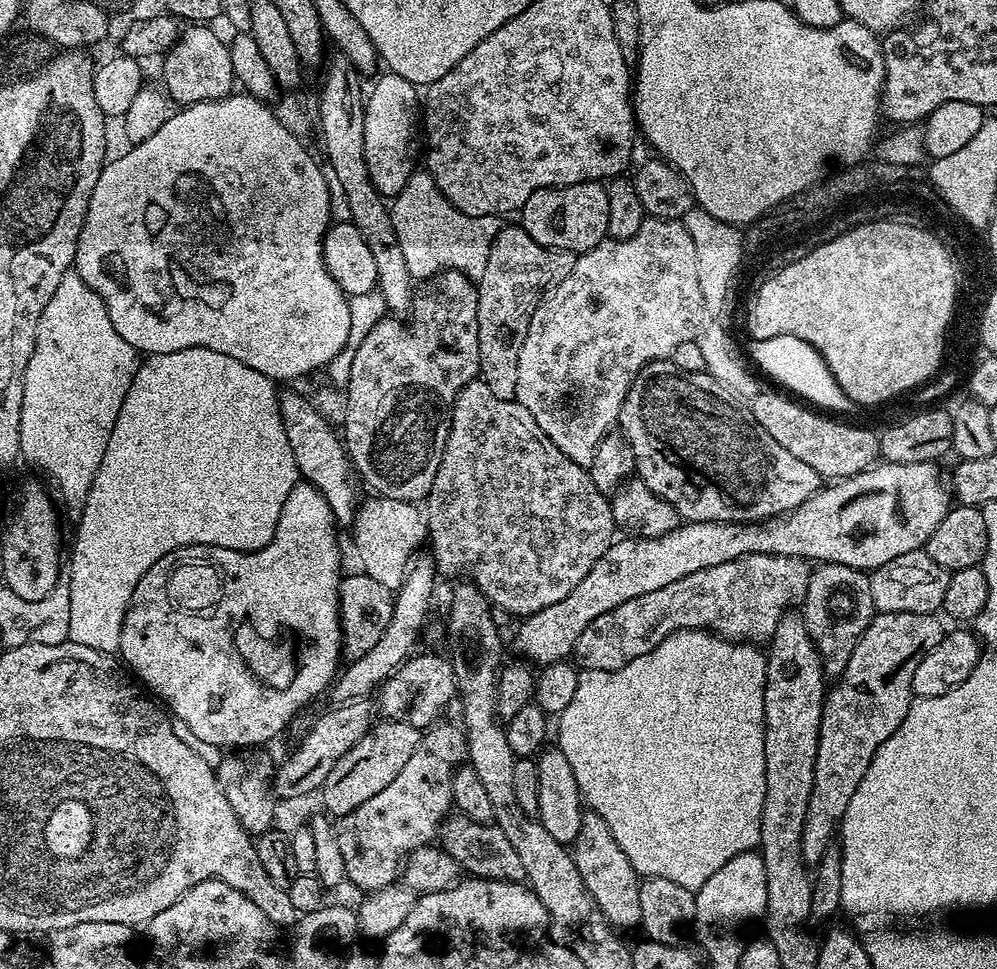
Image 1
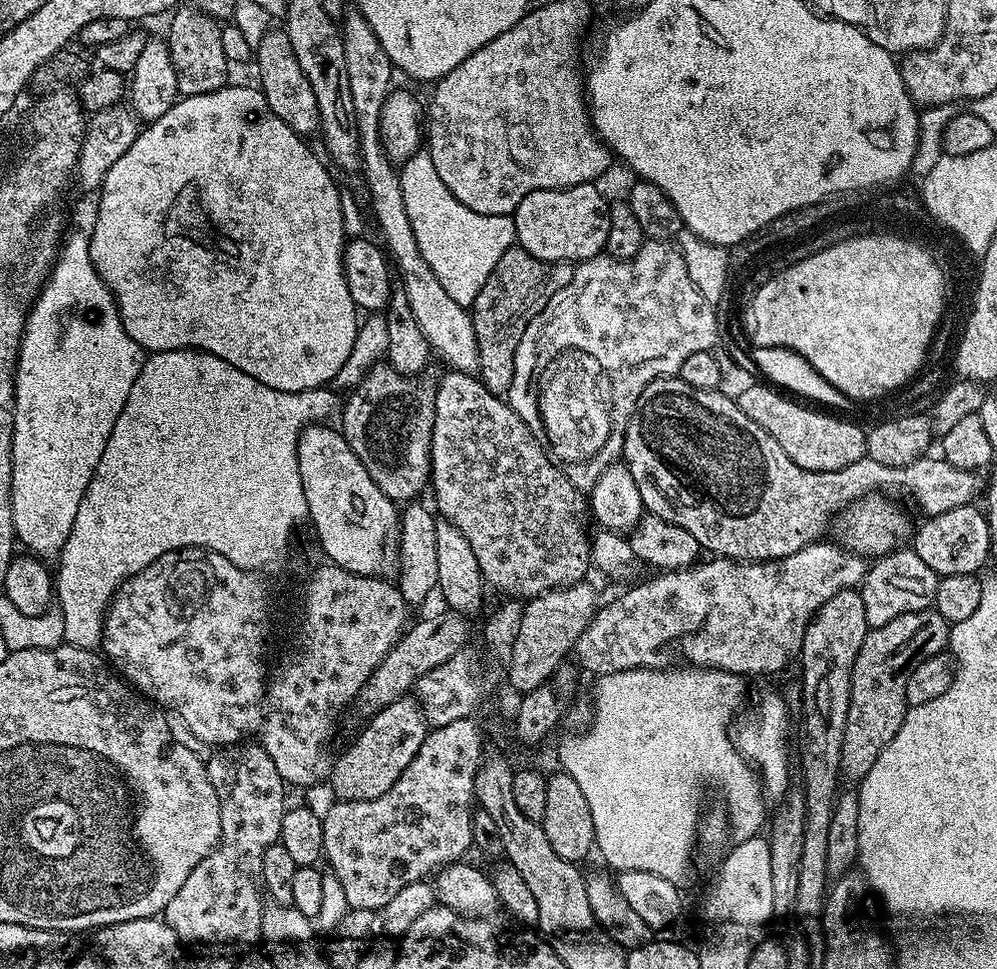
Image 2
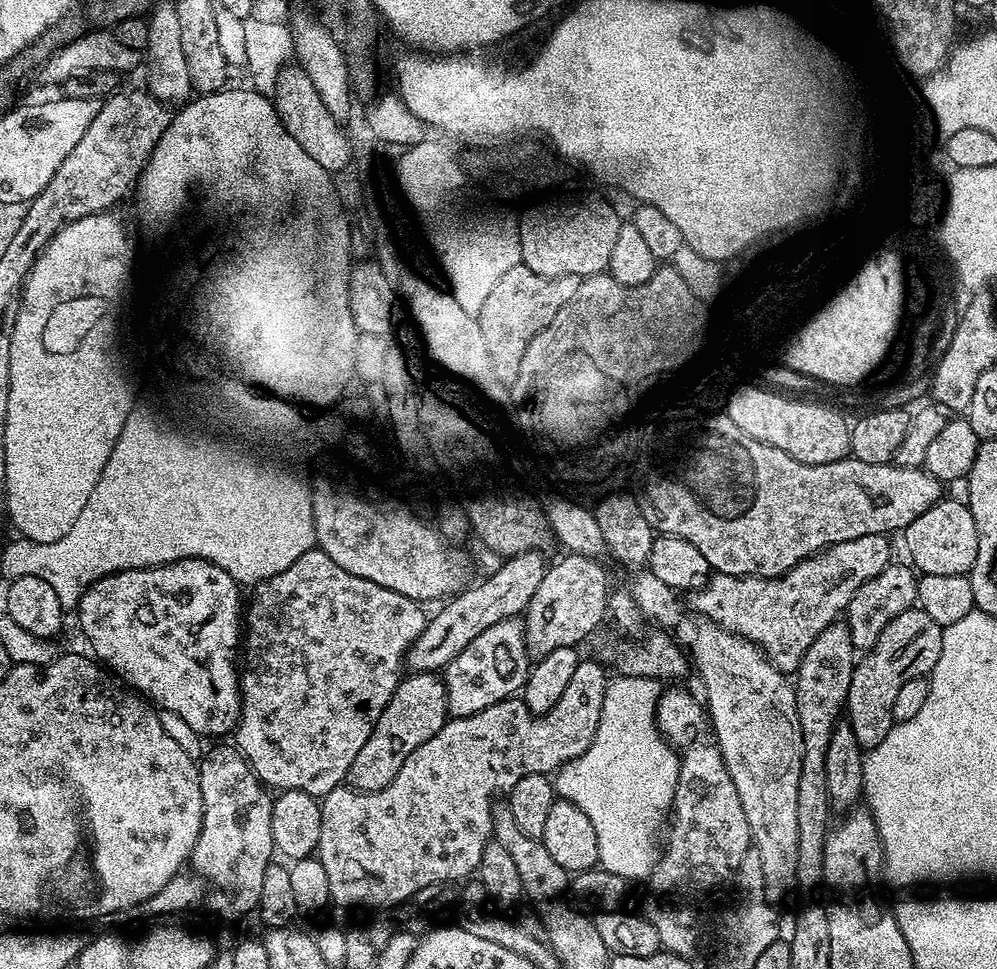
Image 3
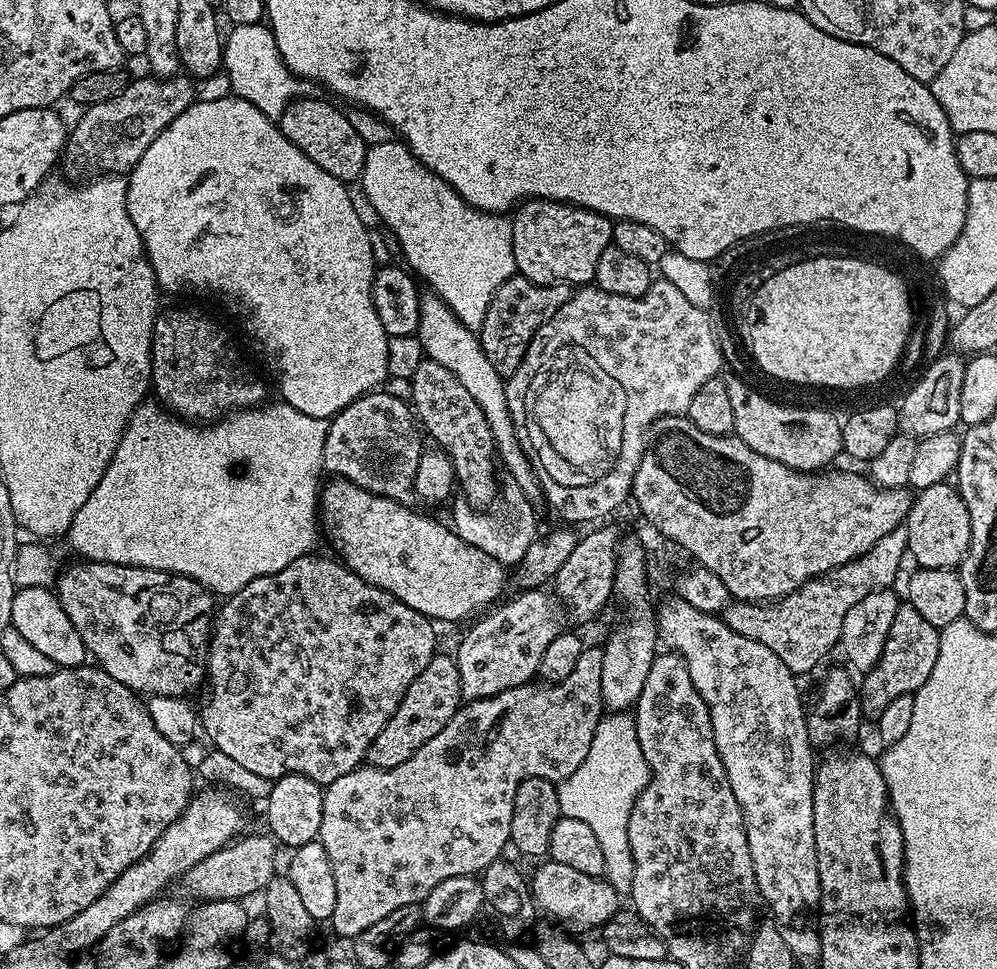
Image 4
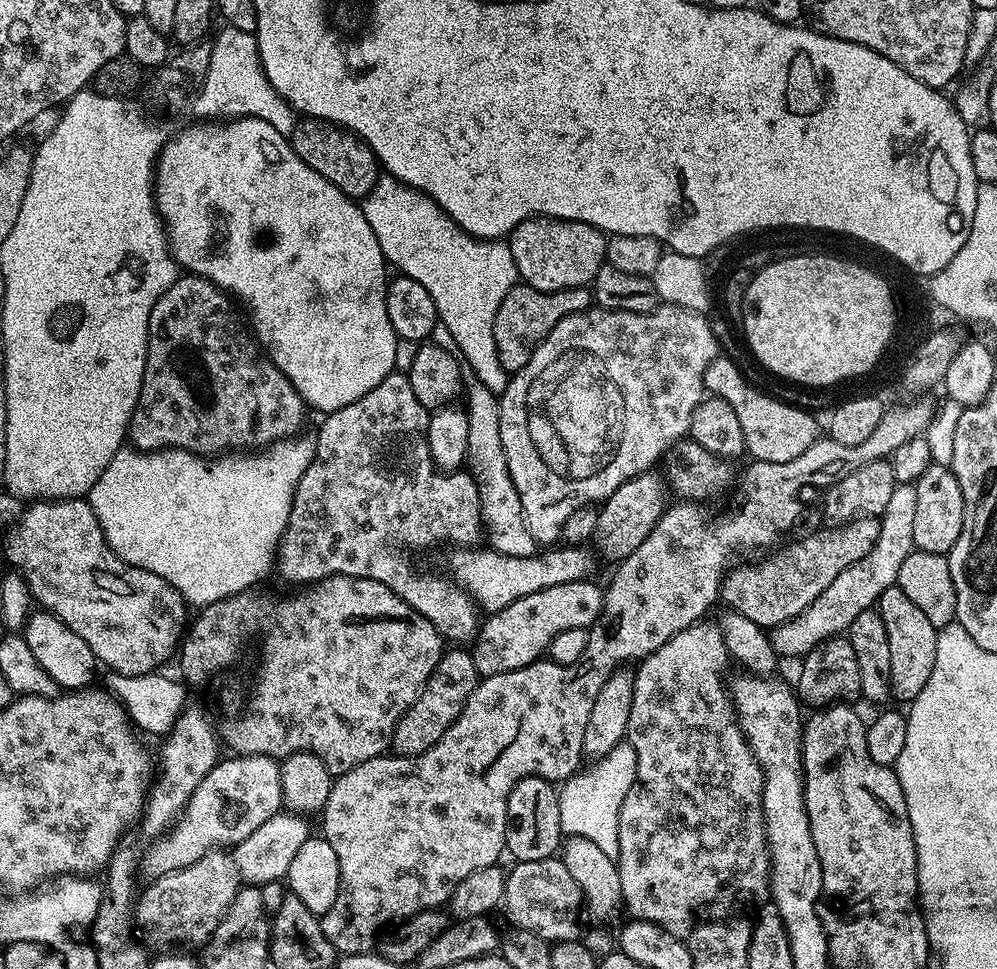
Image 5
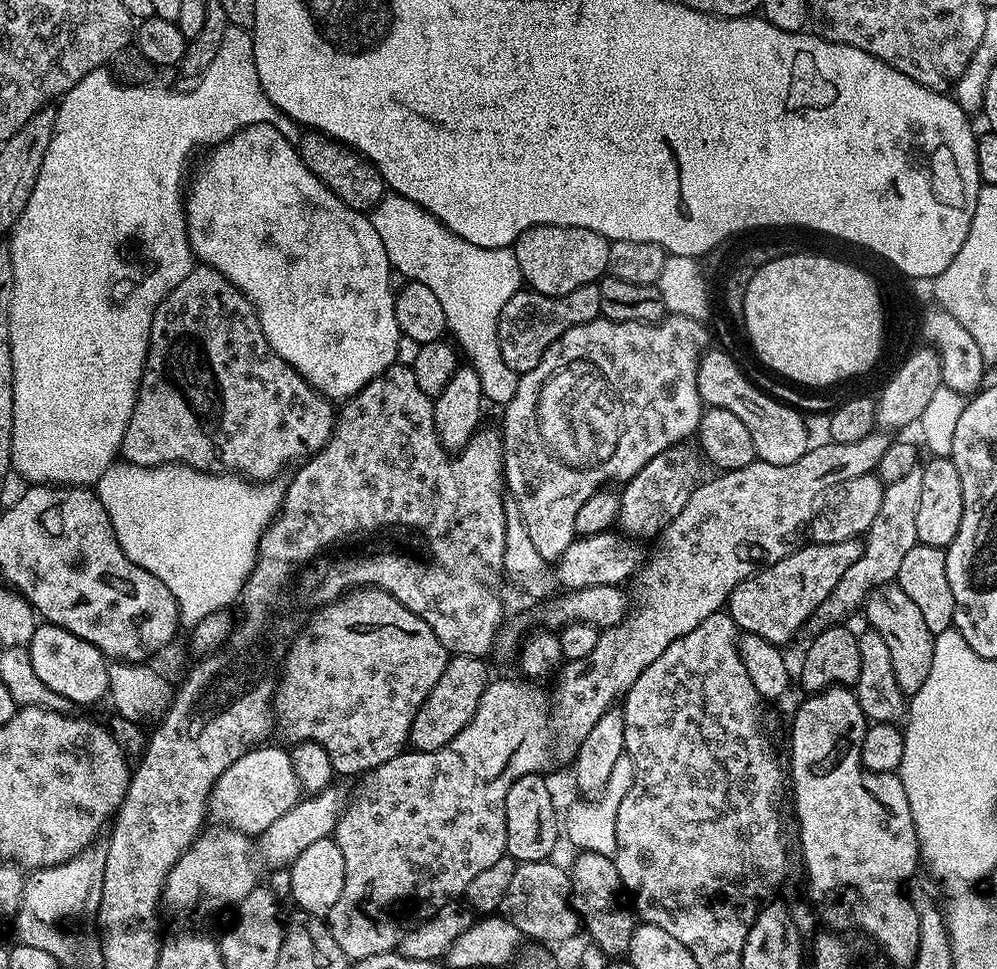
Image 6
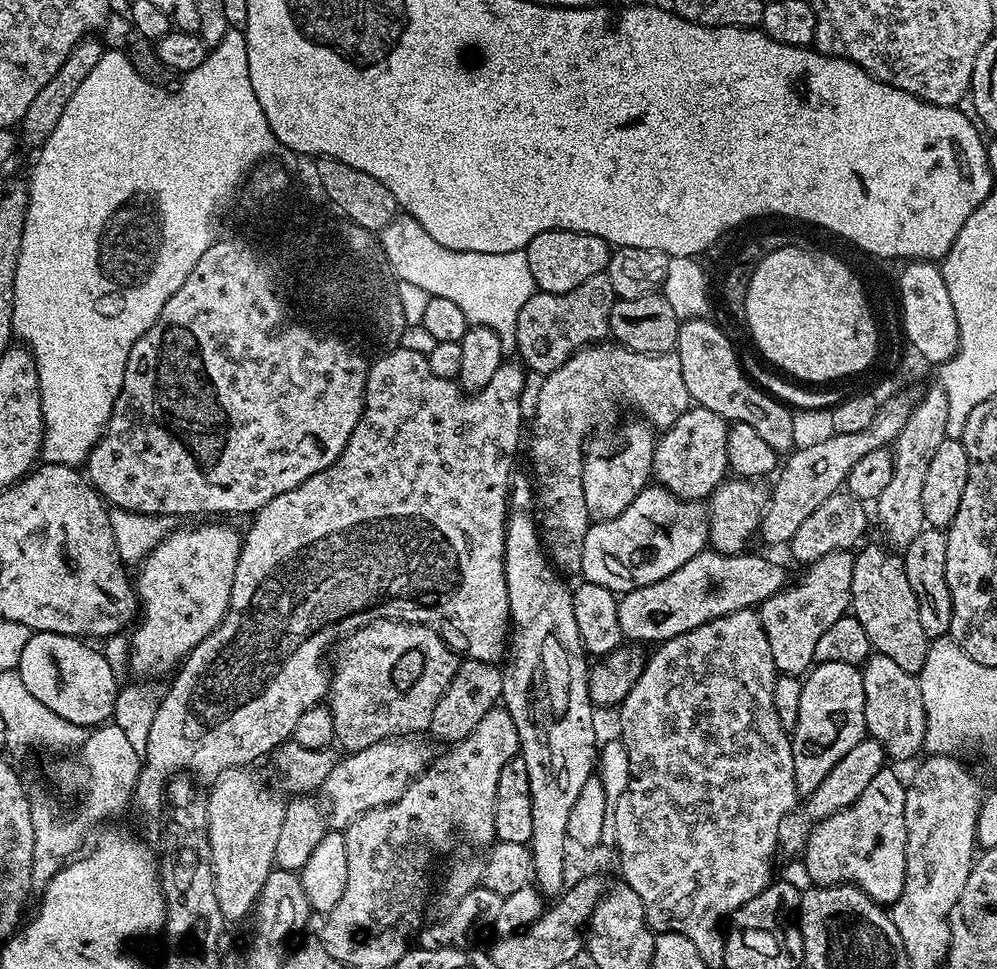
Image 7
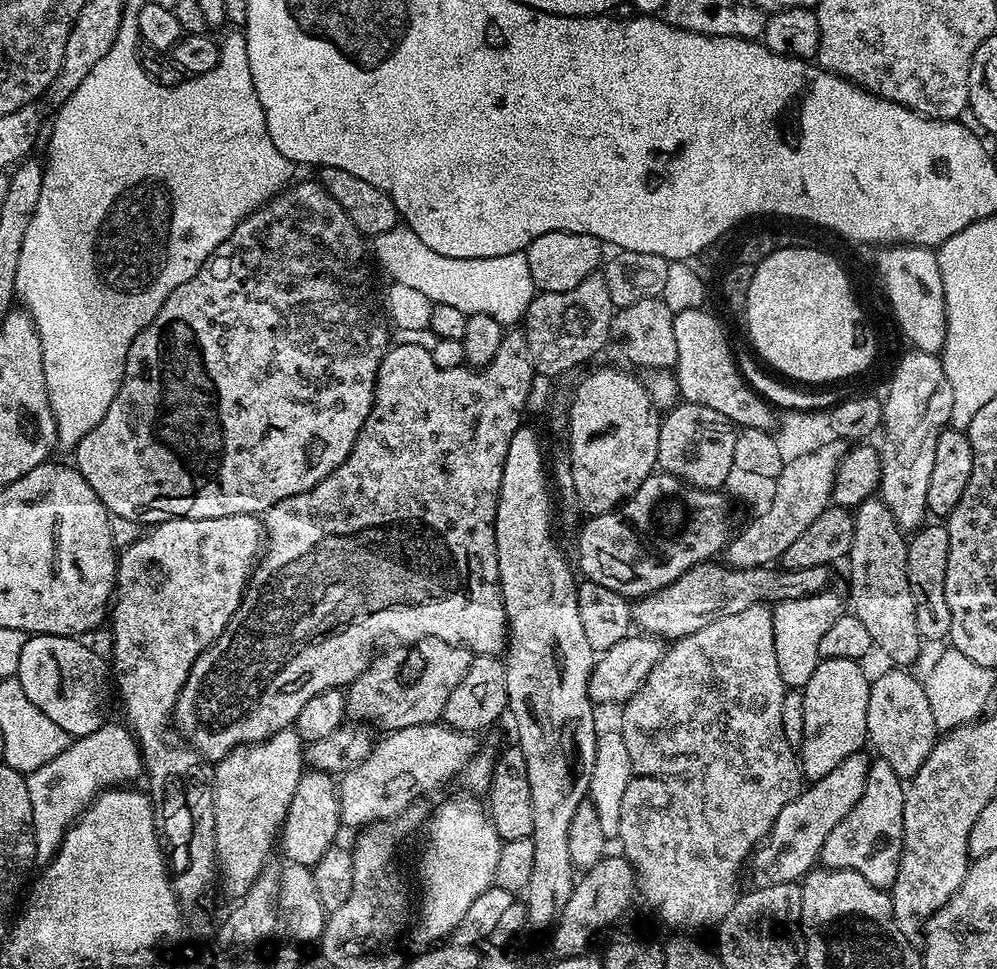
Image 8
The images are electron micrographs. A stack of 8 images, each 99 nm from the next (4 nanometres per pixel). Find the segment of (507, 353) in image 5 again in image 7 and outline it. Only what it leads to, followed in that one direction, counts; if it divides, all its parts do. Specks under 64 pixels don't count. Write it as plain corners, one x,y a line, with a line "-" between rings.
607,271
586,278
582,286
574,290
554,294
535,291
516,318
514,345
520,351
524,364
539,374
553,372
562,362
569,359
577,349
603,341
609,335
610,310
618,299
614,286
610,286

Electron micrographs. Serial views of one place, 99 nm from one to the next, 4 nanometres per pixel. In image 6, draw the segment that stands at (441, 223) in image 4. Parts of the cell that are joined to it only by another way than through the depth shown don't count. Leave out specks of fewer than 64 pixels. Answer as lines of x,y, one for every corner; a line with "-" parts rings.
385,195
376,209
372,210
370,217
374,230
378,230
378,238
382,238
382,246
386,246
388,261
391,262
393,269
399,275
401,272
405,276
403,278
405,281
434,290
438,302
442,302
442,308
446,310
448,332
456,335
455,343
459,351
463,355
465,352
472,359
469,361
479,374
485,401
489,405
509,404
516,393
518,373
506,366
502,356
498,322
506,302
510,302
510,298
514,298
514,294
522,288
522,277
515,251
512,248
474,246
474,242
458,238
444,224
439,224
425,208
410,202
410,198
405,196

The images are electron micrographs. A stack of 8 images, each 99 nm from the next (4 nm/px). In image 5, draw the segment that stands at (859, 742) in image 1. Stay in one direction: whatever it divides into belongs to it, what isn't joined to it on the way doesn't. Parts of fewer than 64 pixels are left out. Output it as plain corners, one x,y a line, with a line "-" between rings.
895,586
887,588
880,595
878,611
886,626
886,642
890,642
890,674
888,683
893,697
910,702
920,693
922,686
930,678
930,670
934,670
934,654
938,654
938,629
926,619
926,614
902,594

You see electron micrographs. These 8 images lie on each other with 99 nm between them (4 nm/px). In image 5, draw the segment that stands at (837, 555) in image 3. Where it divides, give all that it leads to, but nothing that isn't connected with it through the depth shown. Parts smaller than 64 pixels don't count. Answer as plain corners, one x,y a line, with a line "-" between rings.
897,484
894,494
890,494
890,502
886,502
886,510
879,517
880,536
874,542
870,554
854,566
842,570
826,590
822,590
806,610
771,629
770,641
777,657
796,656
802,658
810,650
814,650
824,640
847,633
854,618
862,612
867,612
879,601
880,595
887,588
895,585
898,569
902,562
914,550
914,509
918,494
910,484

